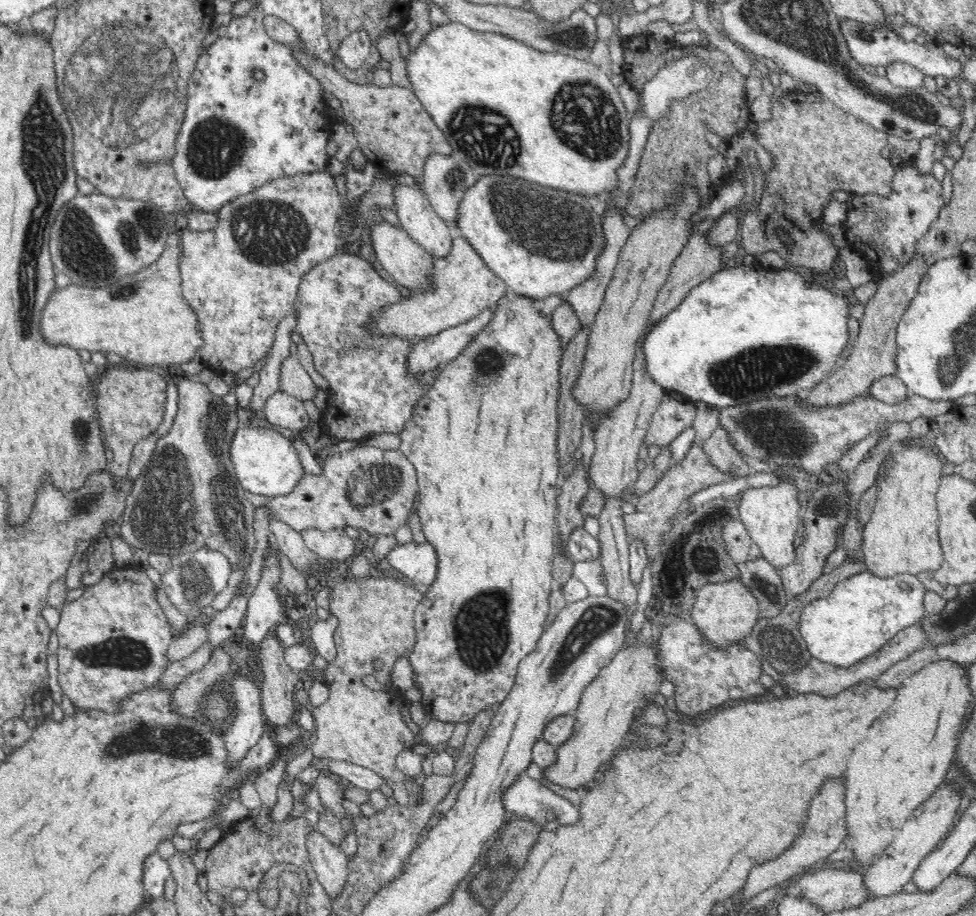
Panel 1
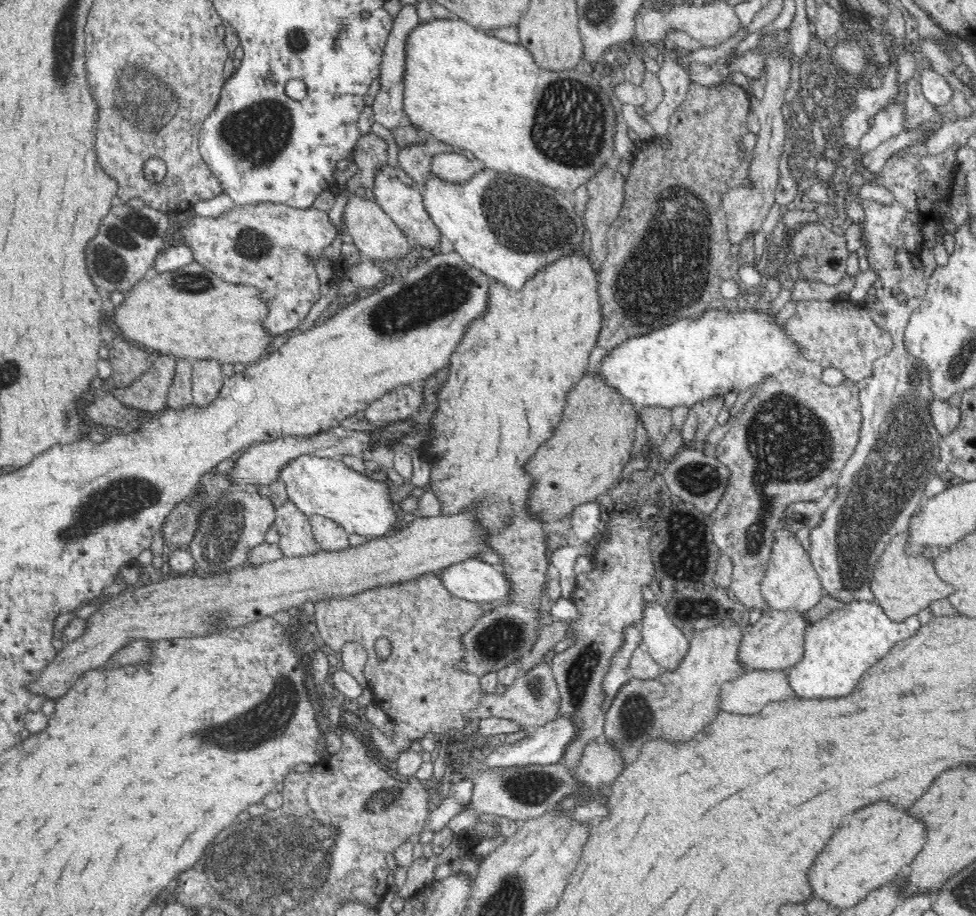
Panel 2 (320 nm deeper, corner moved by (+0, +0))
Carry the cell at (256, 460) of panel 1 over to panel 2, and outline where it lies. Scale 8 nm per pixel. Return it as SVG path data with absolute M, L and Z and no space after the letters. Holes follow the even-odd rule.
M303 454L281 471L278 480L284 483L288 499L305 515L322 515L335 520L349 535L359 534L369 540L382 538L398 530L398 508L390 496L391 482L384 477L372 480L354 472L340 459Z

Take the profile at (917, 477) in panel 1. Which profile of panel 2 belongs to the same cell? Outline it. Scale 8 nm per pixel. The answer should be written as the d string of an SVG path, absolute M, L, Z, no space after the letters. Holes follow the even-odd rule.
M907 530L900 532L888 542L883 554L880 554L872 572L870 588L876 603L894 622L902 622L908 616L917 616L922 610L929 608L934 600L950 596L952 588L937 574L933 561L924 555L913 556L907 550Z

